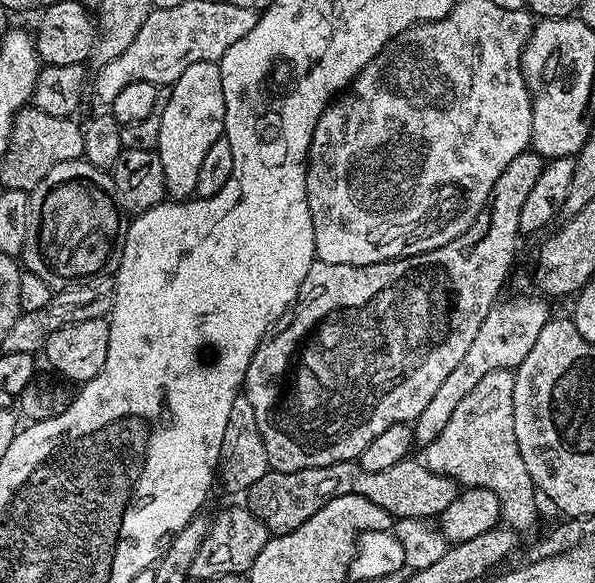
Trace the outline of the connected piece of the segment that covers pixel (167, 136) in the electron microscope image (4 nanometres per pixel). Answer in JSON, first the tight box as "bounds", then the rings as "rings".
{"bounds":[156,60,226,198],"rings":[[[209,60],[188,66],[188,70],[184,70],[184,74],[174,81],[169,92],[170,97],[167,100],[165,97],[160,108],[162,117],[156,151],[160,166],[164,166],[167,193],[174,198],[190,198],[194,196],[196,177],[200,174],[200,165],[204,163],[208,149],[212,142],[223,139],[226,131],[224,86],[217,63]]]}

